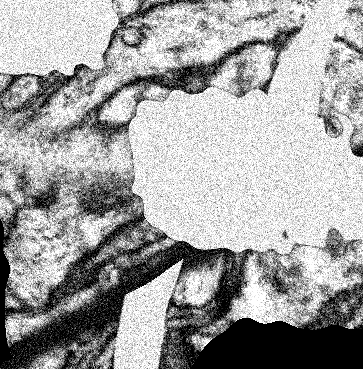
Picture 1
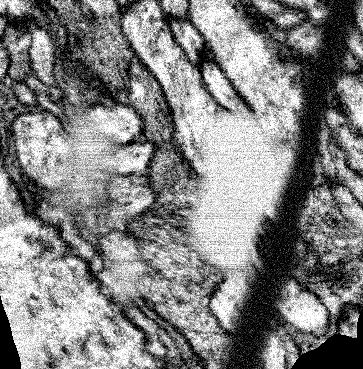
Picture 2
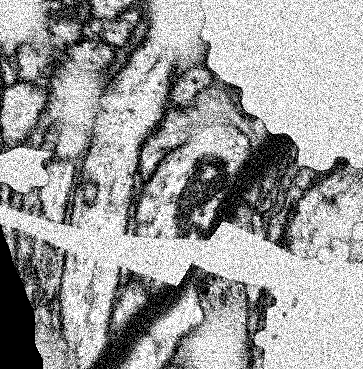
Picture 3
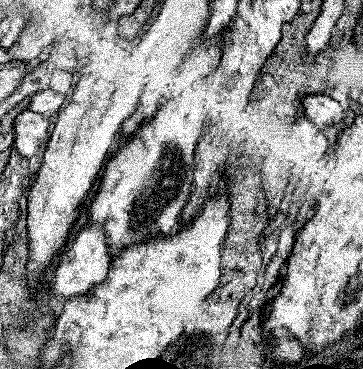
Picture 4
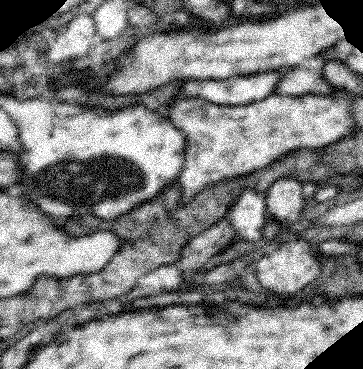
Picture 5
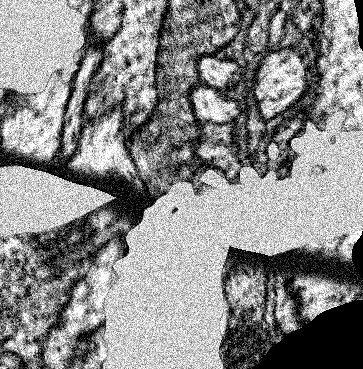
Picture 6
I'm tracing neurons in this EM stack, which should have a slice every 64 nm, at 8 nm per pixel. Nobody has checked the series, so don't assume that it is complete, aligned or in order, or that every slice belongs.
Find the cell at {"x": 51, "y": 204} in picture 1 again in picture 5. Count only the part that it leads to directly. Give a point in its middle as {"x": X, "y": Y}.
{"x": 224, "y": 141}

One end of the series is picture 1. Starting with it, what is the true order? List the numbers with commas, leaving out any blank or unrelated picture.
1, 3, 4, 6, 2, 5

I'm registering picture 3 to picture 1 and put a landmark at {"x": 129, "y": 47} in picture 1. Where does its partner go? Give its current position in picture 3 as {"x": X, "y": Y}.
{"x": 98, "y": 183}

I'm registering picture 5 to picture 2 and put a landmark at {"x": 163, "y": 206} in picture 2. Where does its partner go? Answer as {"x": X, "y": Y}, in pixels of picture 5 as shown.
{"x": 189, "y": 234}

